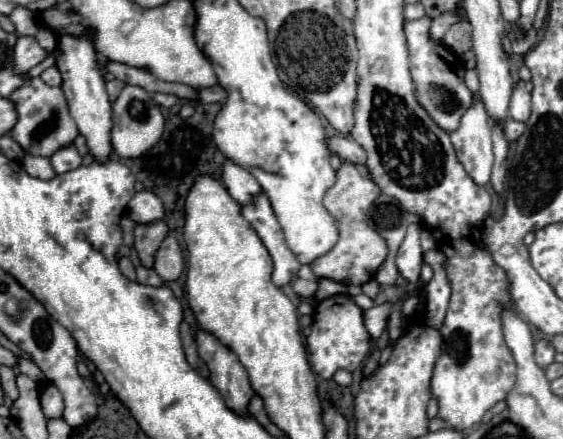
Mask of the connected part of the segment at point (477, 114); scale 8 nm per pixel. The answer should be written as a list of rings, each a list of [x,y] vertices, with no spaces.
[[[475,98],[473,104],[463,114],[459,128],[451,132],[451,142],[465,172],[479,186],[489,182],[493,166],[491,120],[479,98]]]

